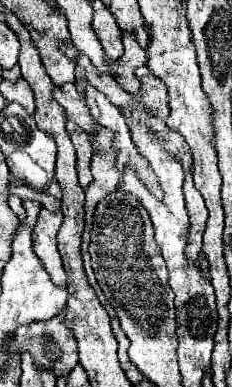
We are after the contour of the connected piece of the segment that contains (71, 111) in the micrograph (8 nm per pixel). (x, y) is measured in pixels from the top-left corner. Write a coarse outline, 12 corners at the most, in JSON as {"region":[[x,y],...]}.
{"region":[[75,84],[55,86],[53,98],[65,110],[65,120],[93,132],[83,94]]}

